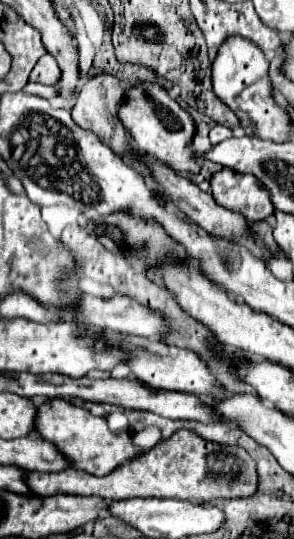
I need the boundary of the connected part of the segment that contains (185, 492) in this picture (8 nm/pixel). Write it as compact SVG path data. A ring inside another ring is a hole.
M181 429L169 439L163 439L159 445L135 457L129 463L123 463L113 473L105 477L89 475L81 469L67 469L61 473L27 473L27 483L37 495L95 495L109 501L123 501L133 497L157 497L157 499L183 499L209 503L215 499L237 499L253 497L259 485L255 459L243 447L219 445L199 437L193 431Z

